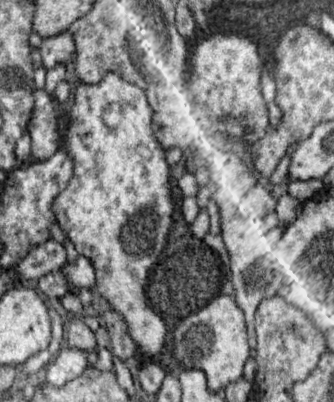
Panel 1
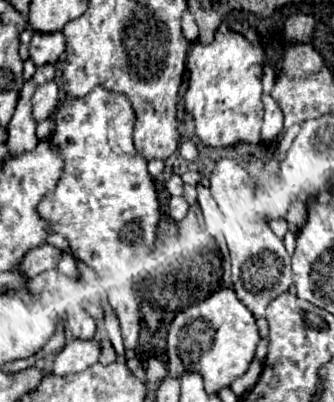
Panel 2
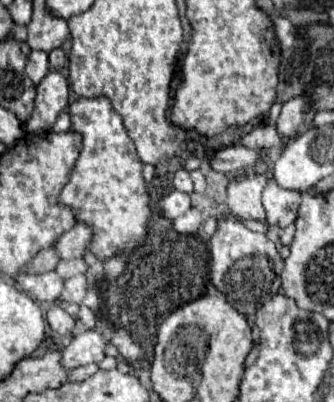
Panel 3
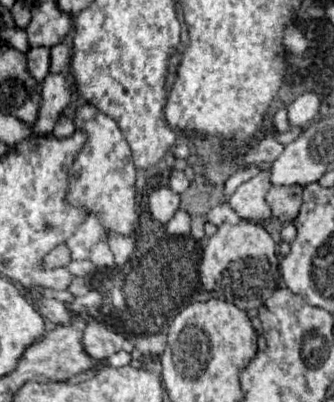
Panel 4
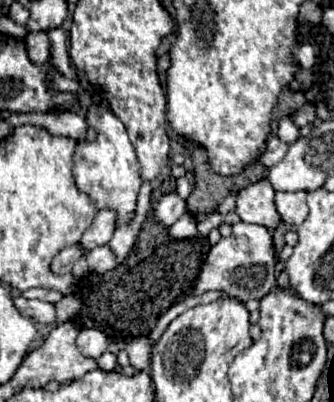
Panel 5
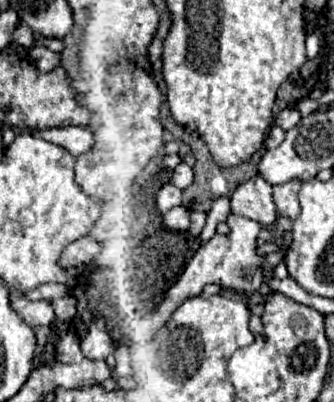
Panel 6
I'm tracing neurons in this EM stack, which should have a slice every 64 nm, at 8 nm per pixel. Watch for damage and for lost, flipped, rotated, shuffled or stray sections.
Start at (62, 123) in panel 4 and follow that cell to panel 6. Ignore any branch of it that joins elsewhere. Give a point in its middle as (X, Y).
(78, 140)

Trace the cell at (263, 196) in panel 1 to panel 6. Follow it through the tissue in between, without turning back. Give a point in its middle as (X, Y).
(286, 197)

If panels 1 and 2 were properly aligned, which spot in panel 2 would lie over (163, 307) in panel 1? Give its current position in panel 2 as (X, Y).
(168, 297)

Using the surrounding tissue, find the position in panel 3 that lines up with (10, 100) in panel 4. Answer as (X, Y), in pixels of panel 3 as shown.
(8, 97)

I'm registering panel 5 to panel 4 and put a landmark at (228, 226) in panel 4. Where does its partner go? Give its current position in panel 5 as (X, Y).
(237, 227)

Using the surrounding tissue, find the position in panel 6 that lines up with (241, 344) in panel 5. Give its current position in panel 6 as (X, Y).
(242, 341)

